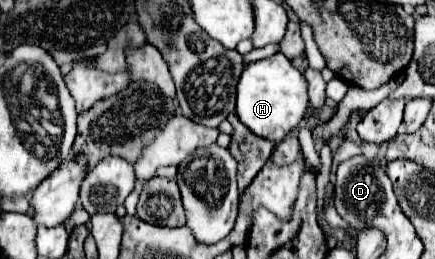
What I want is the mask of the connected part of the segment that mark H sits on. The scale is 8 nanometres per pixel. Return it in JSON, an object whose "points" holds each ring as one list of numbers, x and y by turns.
{"points":[[278,52,266,60,250,62,244,66,242,76,238,80,236,114,240,122,250,128,250,132,278,144,290,130,298,126,298,122,304,118,306,108,308,108,306,80,284,54]]}

